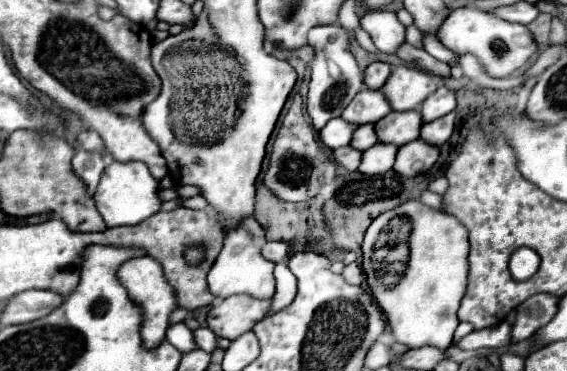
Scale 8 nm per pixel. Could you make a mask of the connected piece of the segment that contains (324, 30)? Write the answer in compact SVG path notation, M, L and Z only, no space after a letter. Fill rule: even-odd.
M321 25L309 31L309 45L315 49L311 61L311 81L307 95L307 113L319 131L333 117L339 117L349 101L363 89L363 69L357 65L349 49L349 31L339 25Z

